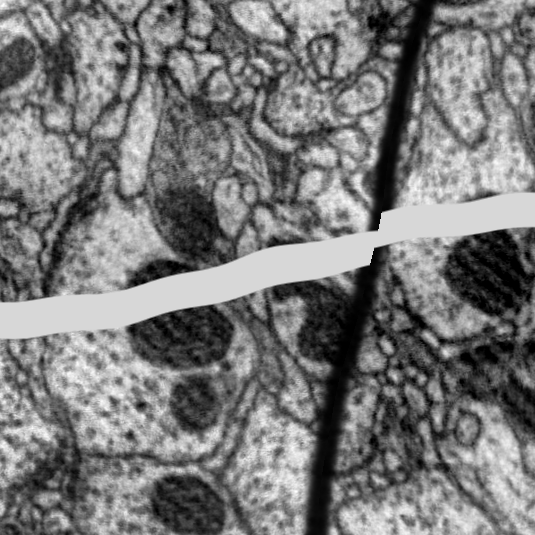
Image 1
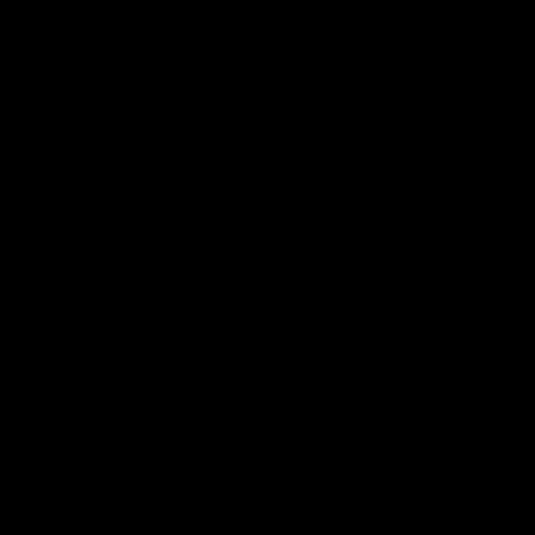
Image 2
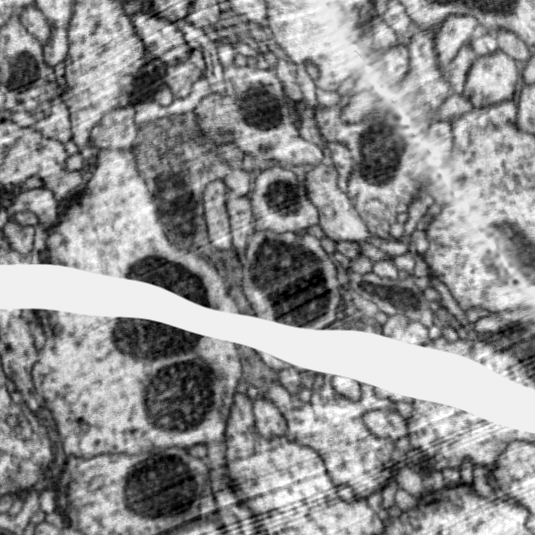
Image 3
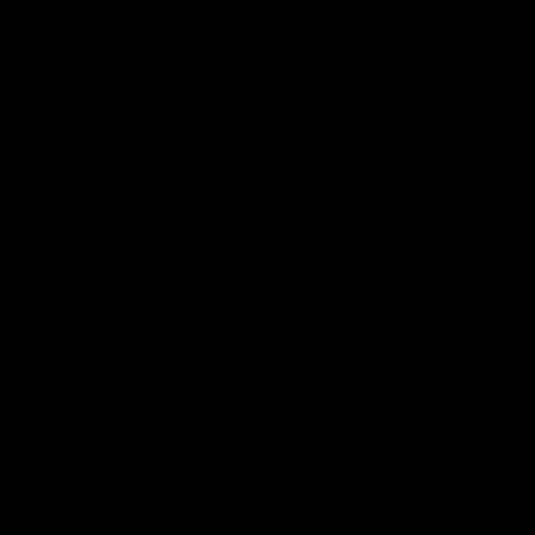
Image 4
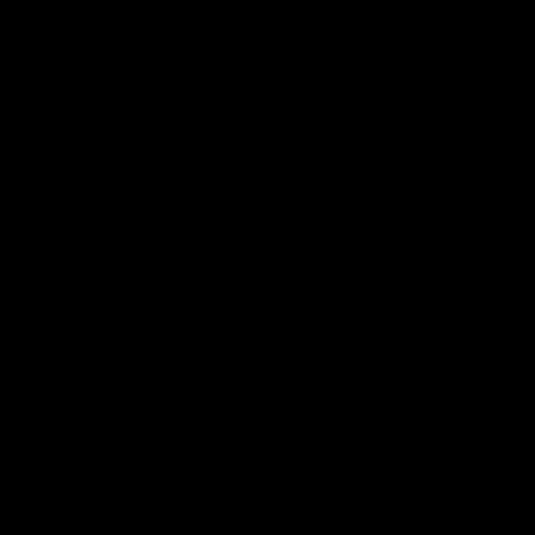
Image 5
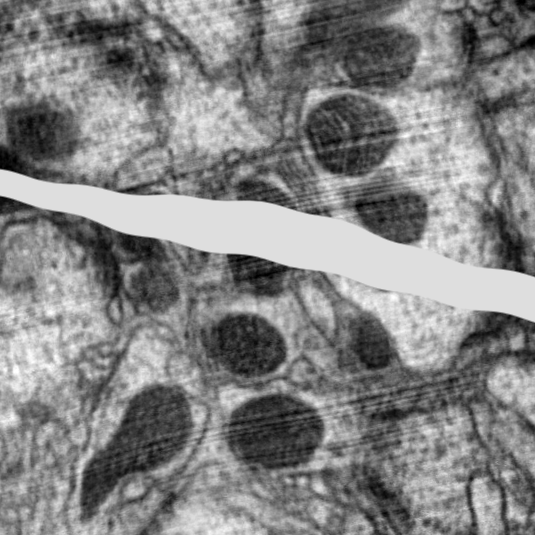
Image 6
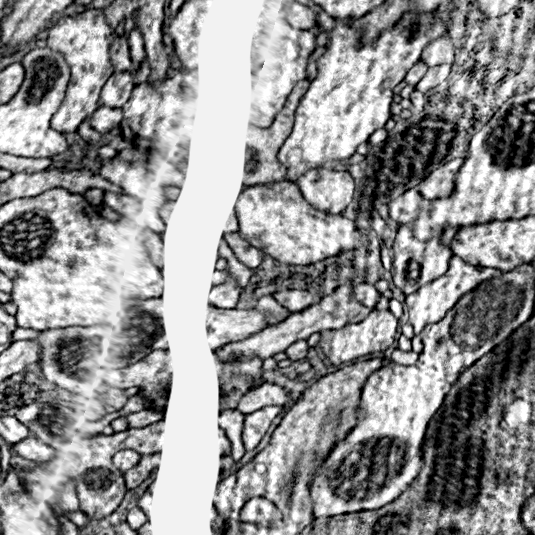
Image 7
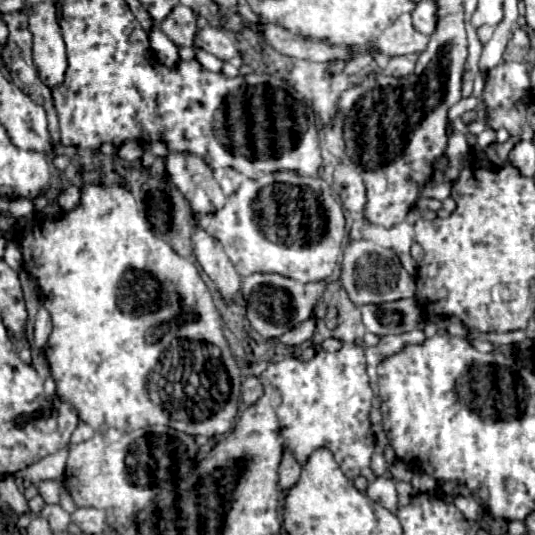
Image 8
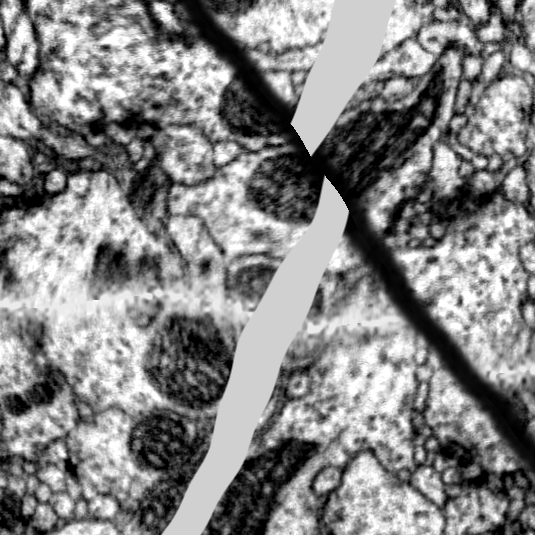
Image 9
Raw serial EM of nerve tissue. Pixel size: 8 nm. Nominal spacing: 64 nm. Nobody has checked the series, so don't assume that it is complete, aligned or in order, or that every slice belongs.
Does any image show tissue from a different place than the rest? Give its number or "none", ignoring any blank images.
7

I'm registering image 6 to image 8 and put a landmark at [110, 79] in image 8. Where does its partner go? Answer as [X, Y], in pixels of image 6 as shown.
[424, 473]

